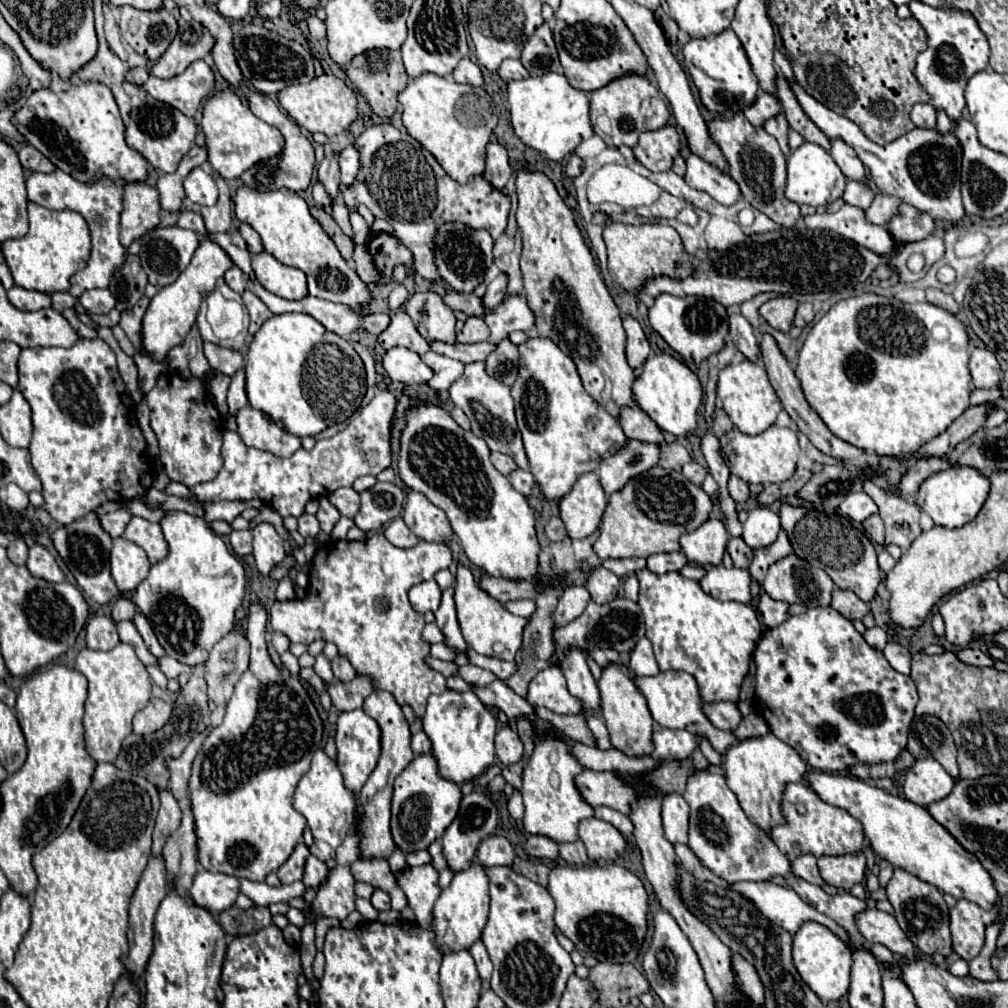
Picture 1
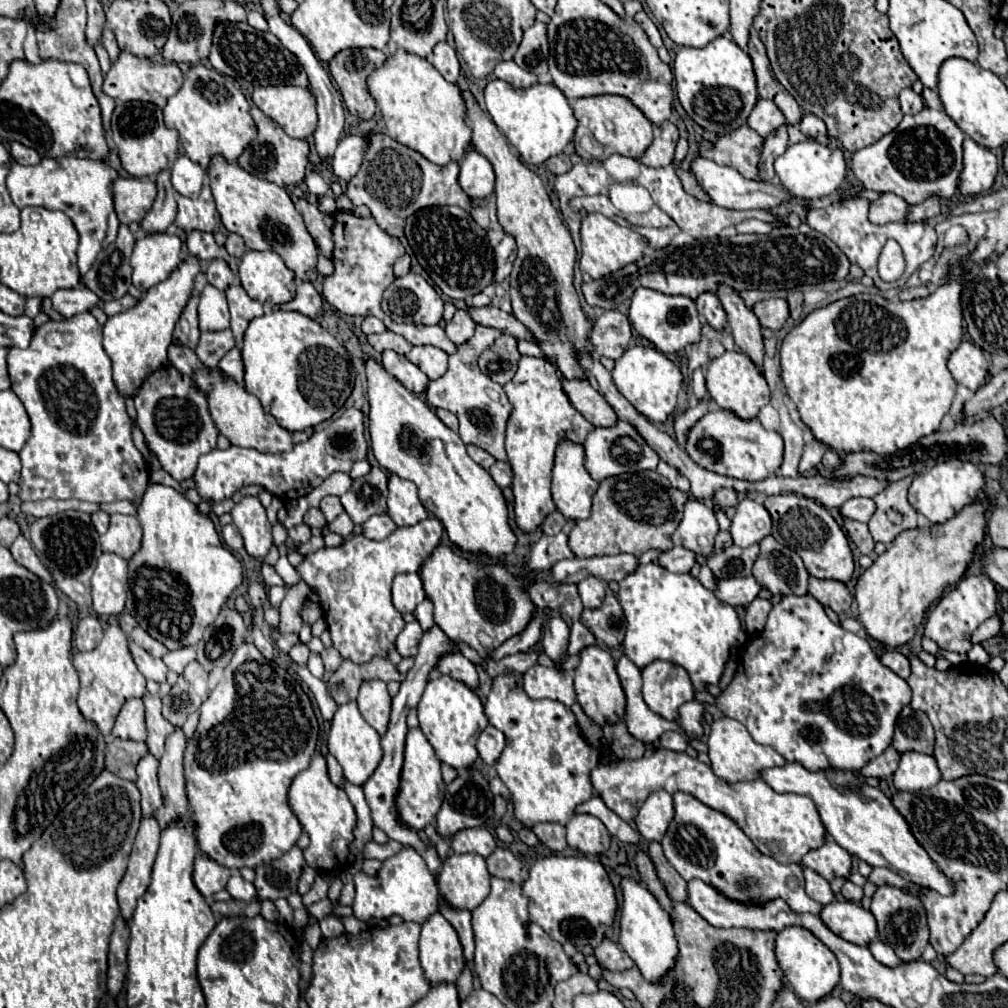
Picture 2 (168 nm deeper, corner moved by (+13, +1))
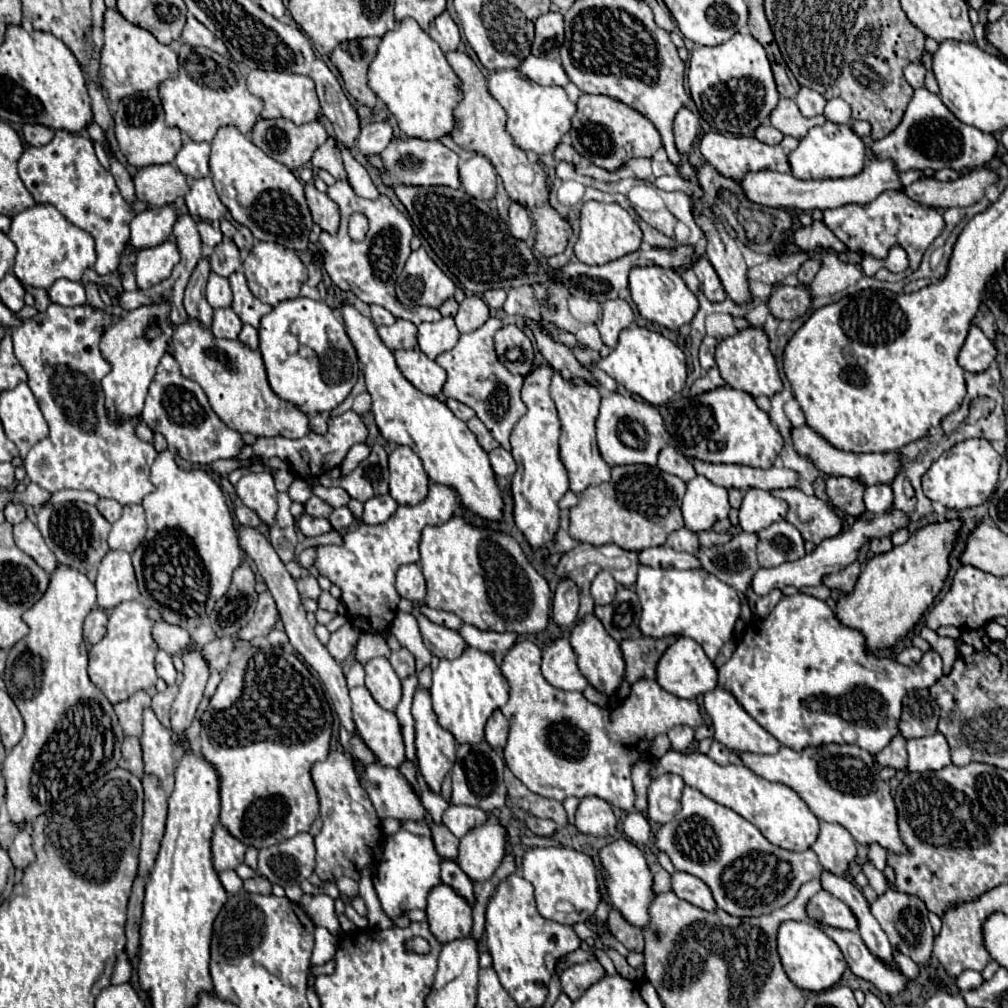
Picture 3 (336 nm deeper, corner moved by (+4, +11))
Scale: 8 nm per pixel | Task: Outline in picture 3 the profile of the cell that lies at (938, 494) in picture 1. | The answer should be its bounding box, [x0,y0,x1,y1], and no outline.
[923,439,1003,509]

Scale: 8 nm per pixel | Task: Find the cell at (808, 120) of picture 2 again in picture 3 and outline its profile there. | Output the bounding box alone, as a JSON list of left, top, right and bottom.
[795,87,825,117]

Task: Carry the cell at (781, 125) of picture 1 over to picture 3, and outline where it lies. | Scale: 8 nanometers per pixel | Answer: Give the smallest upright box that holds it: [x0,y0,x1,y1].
[701,131,797,181]

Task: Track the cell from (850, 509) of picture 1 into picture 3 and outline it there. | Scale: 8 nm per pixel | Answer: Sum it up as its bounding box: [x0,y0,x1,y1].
[865,485,893,515]

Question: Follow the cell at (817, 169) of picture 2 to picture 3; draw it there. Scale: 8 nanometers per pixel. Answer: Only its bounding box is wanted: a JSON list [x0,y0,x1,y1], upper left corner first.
[789,123,865,179]

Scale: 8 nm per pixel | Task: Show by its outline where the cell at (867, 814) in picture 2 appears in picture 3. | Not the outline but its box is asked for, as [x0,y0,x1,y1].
[733,743,907,853]

